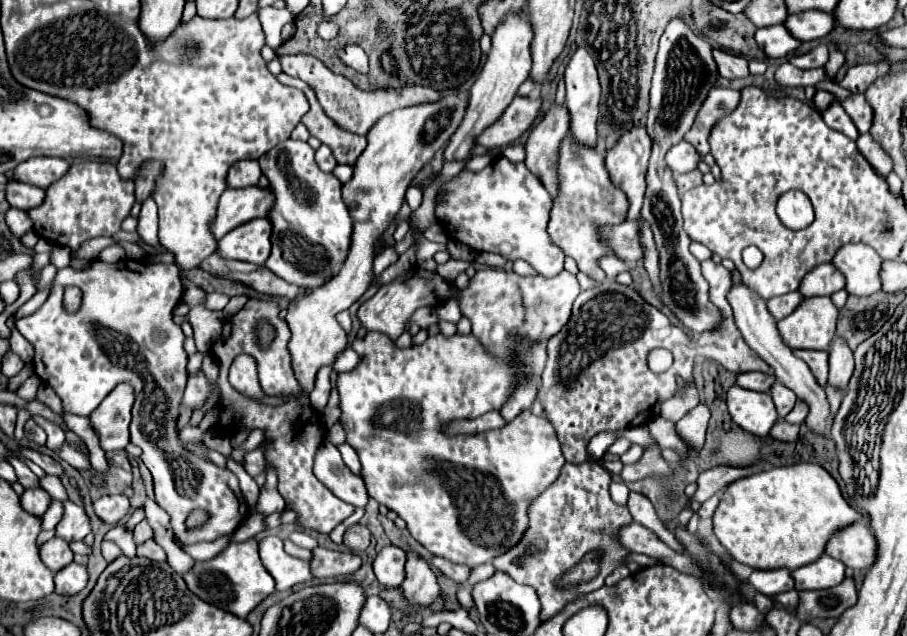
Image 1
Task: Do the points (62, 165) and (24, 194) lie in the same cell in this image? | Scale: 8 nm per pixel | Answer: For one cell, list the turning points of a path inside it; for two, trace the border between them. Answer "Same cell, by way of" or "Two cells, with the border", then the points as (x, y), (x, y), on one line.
Two cells, with the border (13, 171), (14, 181), (30, 185), (37, 185), (38, 187), (41, 187), (42, 189), (46, 190)

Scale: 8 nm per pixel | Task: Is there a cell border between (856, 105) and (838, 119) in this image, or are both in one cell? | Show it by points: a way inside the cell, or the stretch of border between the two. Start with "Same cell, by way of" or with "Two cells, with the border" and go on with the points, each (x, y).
Two cells, with the border (841, 102), (844, 111), (854, 122), (859, 134)

